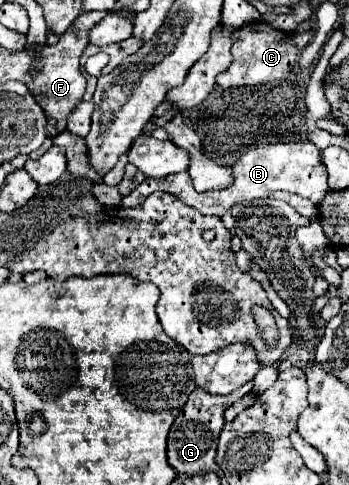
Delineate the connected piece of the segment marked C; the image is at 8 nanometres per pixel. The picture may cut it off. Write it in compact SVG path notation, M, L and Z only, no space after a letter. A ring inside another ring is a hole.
M255 22L249 24L247 28L239 28L233 32L233 50L231 50L233 62L223 74L217 76L217 84L221 88L233 88L233 86L251 86L281 80L293 70L293 66L297 64L297 56L309 44L309 38L311 32L287 34L271 28L265 22Z

